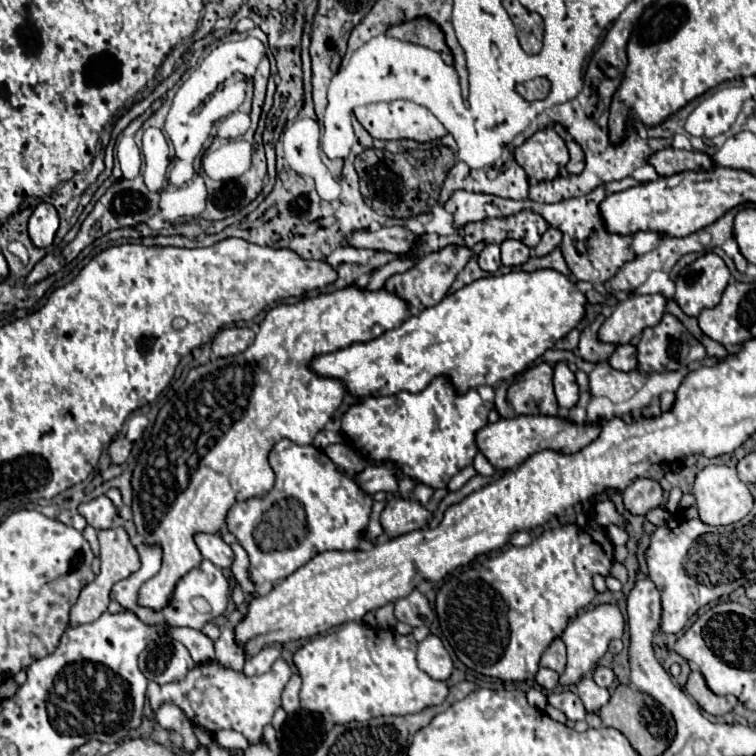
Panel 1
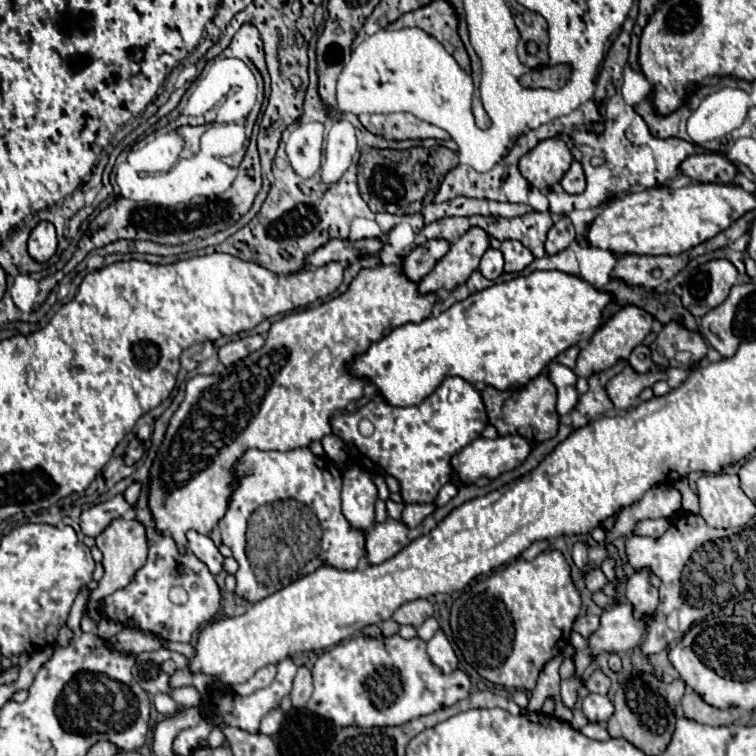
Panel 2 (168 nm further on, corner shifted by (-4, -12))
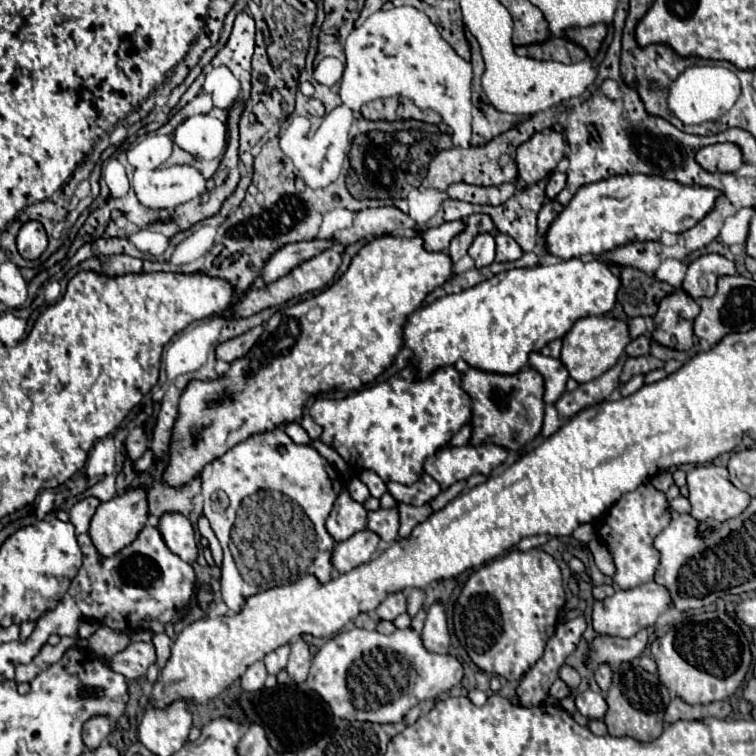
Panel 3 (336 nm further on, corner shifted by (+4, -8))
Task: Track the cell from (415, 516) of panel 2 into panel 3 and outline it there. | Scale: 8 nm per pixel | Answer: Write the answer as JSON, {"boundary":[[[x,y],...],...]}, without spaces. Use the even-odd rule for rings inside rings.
{"boundary":[[[390,508],[368,512],[366,530],[378,534],[384,542],[394,542],[398,538],[398,510]]]}

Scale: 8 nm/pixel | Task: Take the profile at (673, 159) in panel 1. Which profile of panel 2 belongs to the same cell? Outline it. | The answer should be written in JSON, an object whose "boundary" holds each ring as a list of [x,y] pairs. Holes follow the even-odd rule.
{"boundary":[[[694,154],[680,164],[680,174],[696,182],[730,184],[736,176],[736,166],[720,154]]]}

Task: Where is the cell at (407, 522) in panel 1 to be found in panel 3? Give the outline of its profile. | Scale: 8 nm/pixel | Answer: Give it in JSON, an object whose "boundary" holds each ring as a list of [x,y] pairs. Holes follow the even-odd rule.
{"boundary":[[[360,530],[352,538],[338,542],[334,546],[332,566],[340,574],[346,574],[346,572],[370,562],[378,552],[378,544],[380,544],[380,538],[374,532]]]}

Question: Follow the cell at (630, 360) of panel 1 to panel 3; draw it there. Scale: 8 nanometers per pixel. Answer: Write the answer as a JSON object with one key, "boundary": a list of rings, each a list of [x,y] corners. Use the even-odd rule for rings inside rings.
{"boundary":[[[638,336],[626,346],[628,356],[644,356],[650,352],[650,338],[648,336]]]}

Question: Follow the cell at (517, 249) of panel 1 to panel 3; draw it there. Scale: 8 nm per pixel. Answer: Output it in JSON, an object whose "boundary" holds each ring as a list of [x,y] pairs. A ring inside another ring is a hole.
{"boundary":[[[506,234],[496,236],[496,262],[512,262],[522,256],[522,248]]]}

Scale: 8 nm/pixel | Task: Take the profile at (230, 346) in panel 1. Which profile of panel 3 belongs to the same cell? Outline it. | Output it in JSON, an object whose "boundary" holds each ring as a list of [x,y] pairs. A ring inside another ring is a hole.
{"boundary":[[[258,326],[258,328],[252,328],[250,332],[244,332],[242,336],[236,336],[232,340],[218,344],[216,346],[216,358],[224,360],[224,362],[234,362],[234,360],[242,358],[256,344],[256,340],[260,338],[262,332],[264,332],[264,328]]]}

